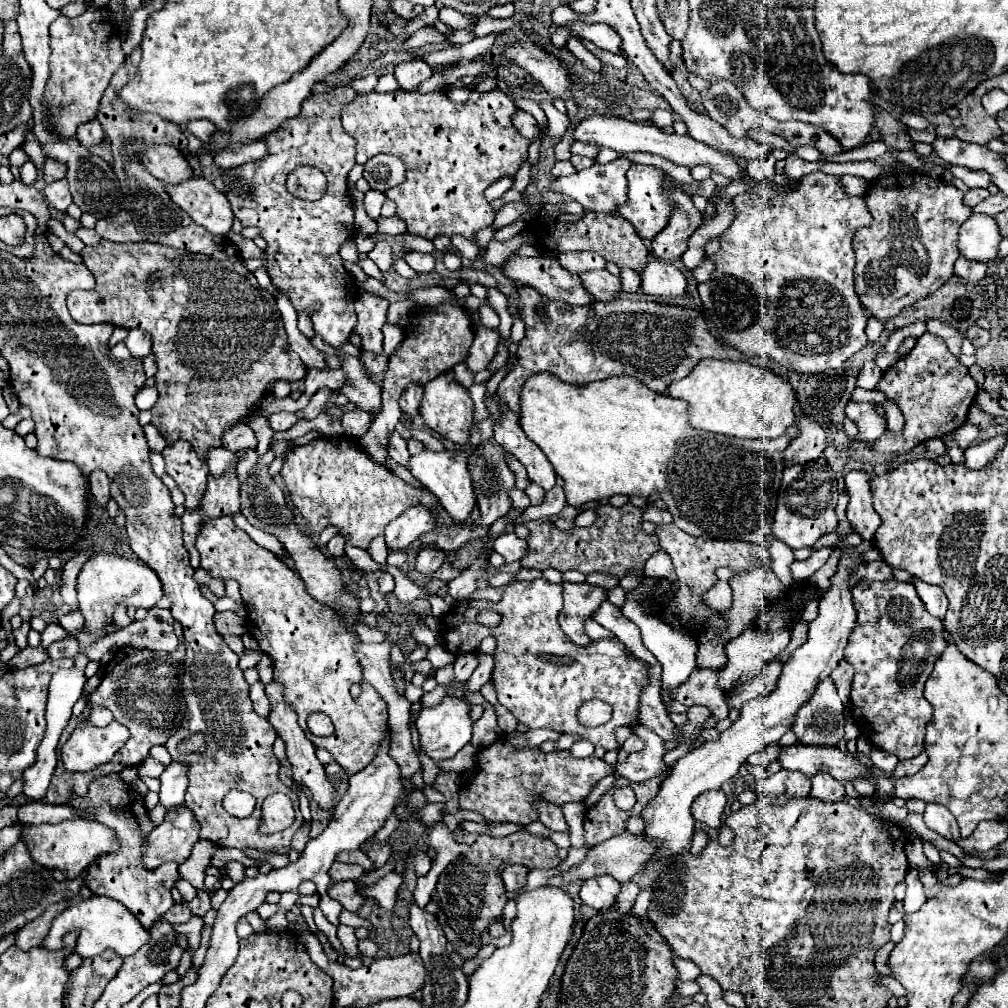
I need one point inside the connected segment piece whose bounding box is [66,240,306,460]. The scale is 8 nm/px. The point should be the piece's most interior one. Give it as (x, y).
(213, 370)

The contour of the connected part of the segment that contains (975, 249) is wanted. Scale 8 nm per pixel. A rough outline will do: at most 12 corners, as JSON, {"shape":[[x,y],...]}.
{"shape":[[988,214],[960,228],[958,250],[968,260],[996,258],[1002,236]]}

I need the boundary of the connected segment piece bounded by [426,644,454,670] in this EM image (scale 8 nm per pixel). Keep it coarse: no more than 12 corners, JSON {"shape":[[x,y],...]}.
{"shape":[[442,644],[428,648],[432,668],[442,668],[454,662],[454,656],[446,652]]}

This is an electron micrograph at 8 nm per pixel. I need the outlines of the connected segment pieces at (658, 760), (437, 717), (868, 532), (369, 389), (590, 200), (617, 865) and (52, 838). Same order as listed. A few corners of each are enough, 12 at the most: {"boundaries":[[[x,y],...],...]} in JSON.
{"boundaries":[[[638,724],[644,748],[616,774],[644,782],[668,772],[664,738]],[[444,696],[416,720],[434,762],[470,742],[470,704]],[[848,472],[846,516],[864,540],[880,526],[870,474]],[[338,354],[346,384],[338,392],[380,412],[382,390],[358,356]],[[630,160],[594,164],[550,180],[548,190],[592,212],[626,200]],[[624,832],[592,846],[582,864],[550,886],[608,876],[626,882],[652,860],[660,844]],[[88,818],[24,826],[30,854],[70,880],[100,852],[116,832]]]}

